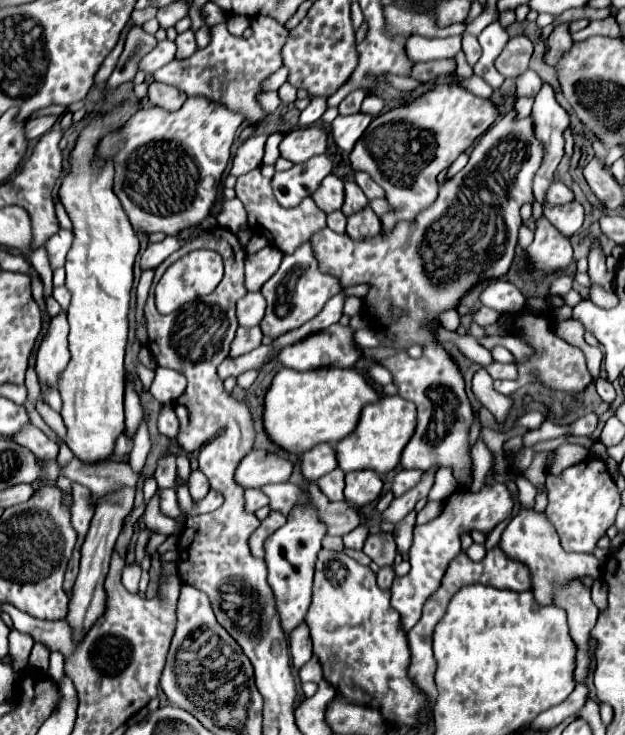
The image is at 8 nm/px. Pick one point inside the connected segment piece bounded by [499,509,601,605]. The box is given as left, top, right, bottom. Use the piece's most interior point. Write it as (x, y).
(529, 538)

